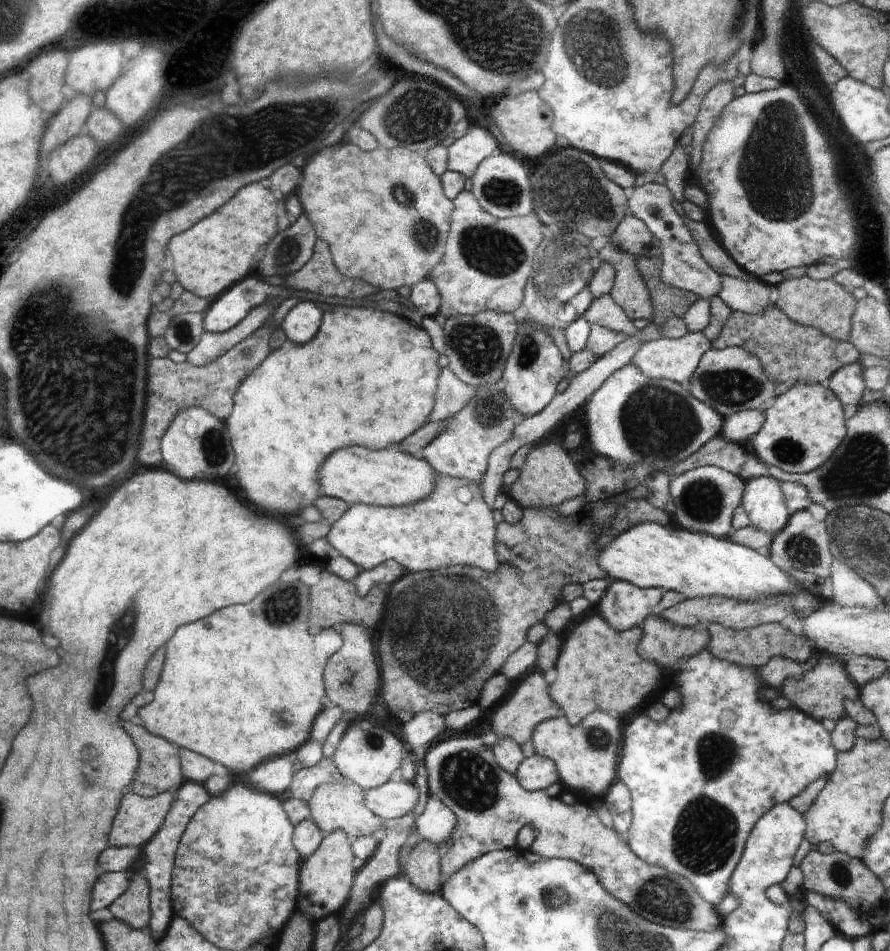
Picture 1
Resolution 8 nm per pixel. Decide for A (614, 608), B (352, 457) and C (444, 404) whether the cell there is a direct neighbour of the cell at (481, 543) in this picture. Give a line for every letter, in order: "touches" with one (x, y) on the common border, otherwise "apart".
A: apart
B: touches (400, 505)
C: apart

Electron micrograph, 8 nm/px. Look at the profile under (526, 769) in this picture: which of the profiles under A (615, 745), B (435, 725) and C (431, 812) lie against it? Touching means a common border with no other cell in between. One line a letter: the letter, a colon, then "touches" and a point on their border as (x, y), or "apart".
A: touches (552, 760)
B: apart
C: apart

